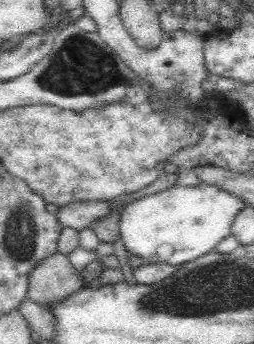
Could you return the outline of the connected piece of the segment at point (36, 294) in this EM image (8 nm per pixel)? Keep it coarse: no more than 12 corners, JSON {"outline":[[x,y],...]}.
{"outline":[[66,254],[40,260],[27,299],[52,307],[87,287]]}

